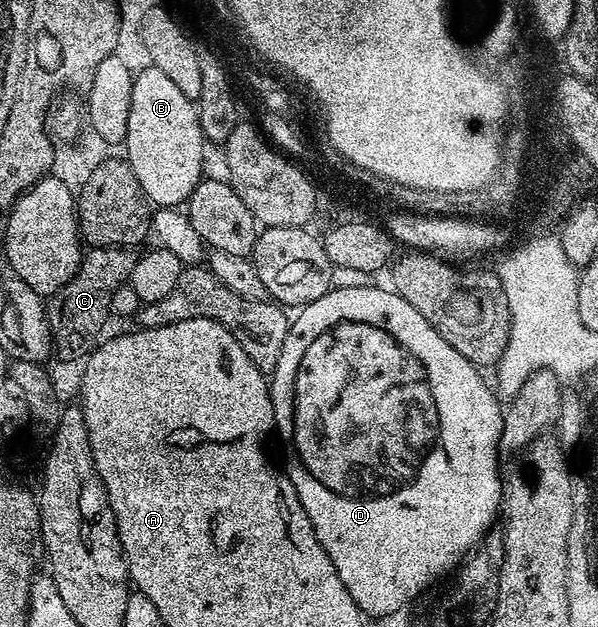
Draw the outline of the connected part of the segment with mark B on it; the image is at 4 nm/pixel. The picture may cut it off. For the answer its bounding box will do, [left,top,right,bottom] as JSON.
[124,65,204,207]

